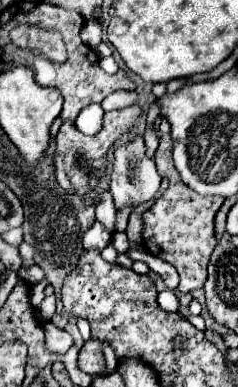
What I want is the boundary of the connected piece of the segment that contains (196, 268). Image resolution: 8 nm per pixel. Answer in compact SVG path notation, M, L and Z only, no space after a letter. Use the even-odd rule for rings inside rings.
M160 116L160 146L156 152L156 168L162 178L168 178L168 190L156 200L156 204L142 216L144 218L144 248L170 262L178 274L180 274L180 286L182 292L192 292L194 288L200 288L206 282L206 266L210 260L210 254L216 246L214 238L214 216L218 208L222 206L222 196L200 196L198 192L190 190L182 180L178 170L172 162L172 138L170 138L170 122Z

